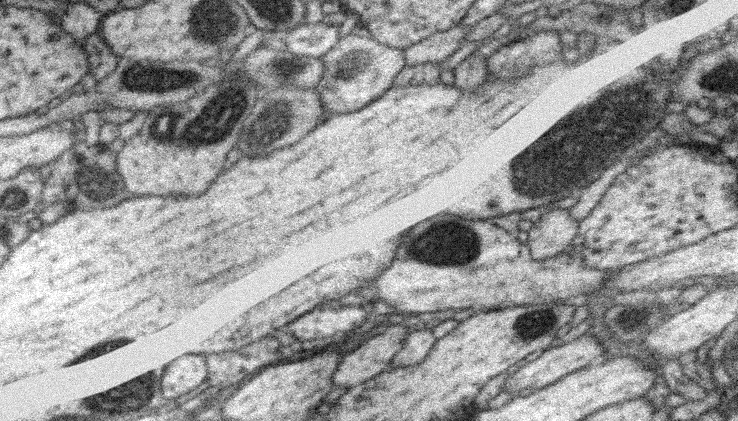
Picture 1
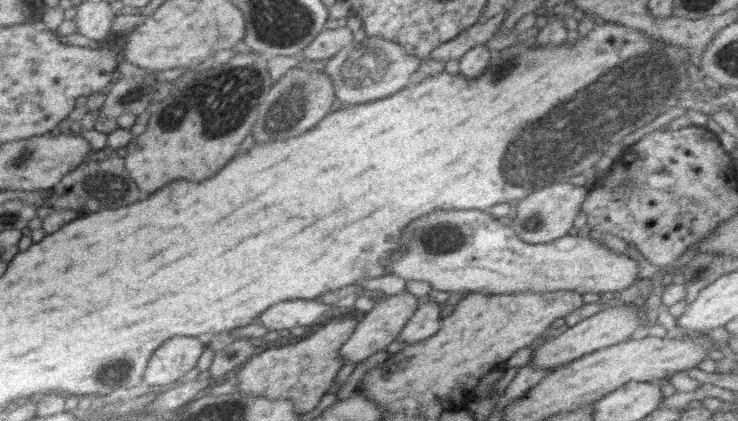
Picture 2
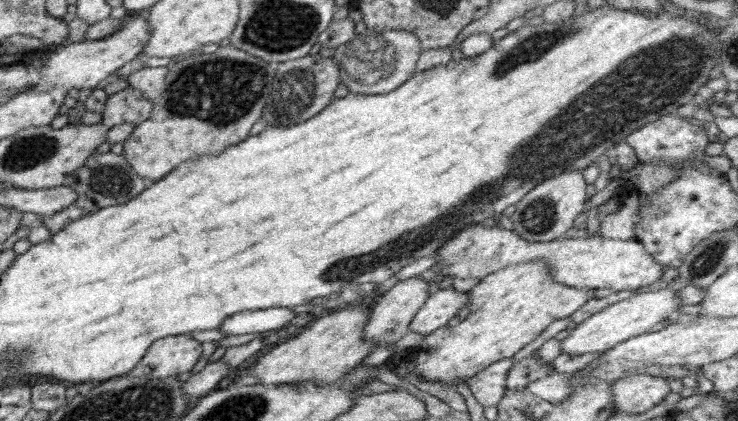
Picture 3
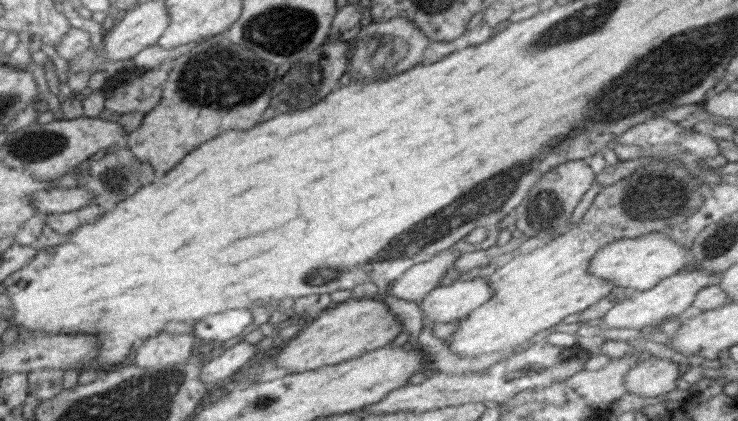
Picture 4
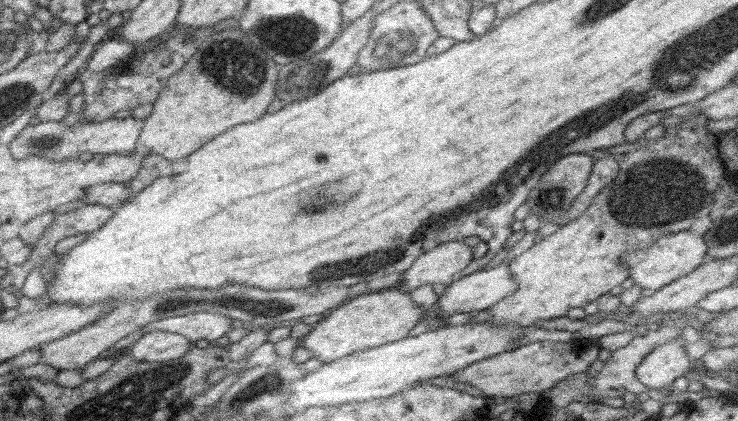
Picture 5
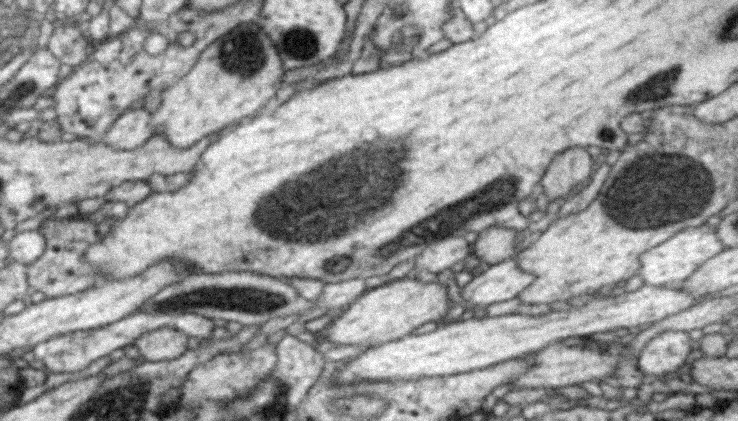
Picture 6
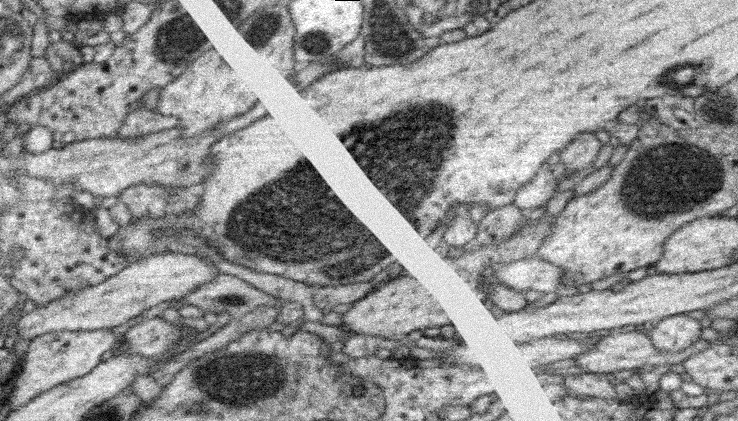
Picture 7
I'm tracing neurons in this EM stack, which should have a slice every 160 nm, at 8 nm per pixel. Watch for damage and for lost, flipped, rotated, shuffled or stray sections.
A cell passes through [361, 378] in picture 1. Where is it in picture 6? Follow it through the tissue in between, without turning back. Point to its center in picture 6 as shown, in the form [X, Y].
[450, 250]

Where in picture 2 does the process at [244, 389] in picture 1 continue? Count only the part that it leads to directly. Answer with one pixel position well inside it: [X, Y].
[301, 373]

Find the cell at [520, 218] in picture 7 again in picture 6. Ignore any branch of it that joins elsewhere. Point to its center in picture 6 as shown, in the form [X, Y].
[493, 246]

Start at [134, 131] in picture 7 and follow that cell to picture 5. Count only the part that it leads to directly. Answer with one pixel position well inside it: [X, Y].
[51, 140]

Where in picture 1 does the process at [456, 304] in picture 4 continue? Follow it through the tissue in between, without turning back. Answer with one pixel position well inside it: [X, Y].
[419, 342]

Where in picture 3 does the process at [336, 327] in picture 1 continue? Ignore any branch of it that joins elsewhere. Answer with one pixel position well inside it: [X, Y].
[262, 321]

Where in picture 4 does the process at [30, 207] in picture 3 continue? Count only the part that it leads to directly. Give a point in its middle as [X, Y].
[59, 200]

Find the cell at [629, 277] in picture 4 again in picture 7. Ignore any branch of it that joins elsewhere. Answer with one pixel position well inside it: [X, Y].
[706, 245]

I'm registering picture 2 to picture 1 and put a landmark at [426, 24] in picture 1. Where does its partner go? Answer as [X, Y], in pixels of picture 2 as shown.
[431, 33]

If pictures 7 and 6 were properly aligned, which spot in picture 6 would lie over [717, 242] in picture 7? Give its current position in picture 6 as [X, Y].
[711, 247]

